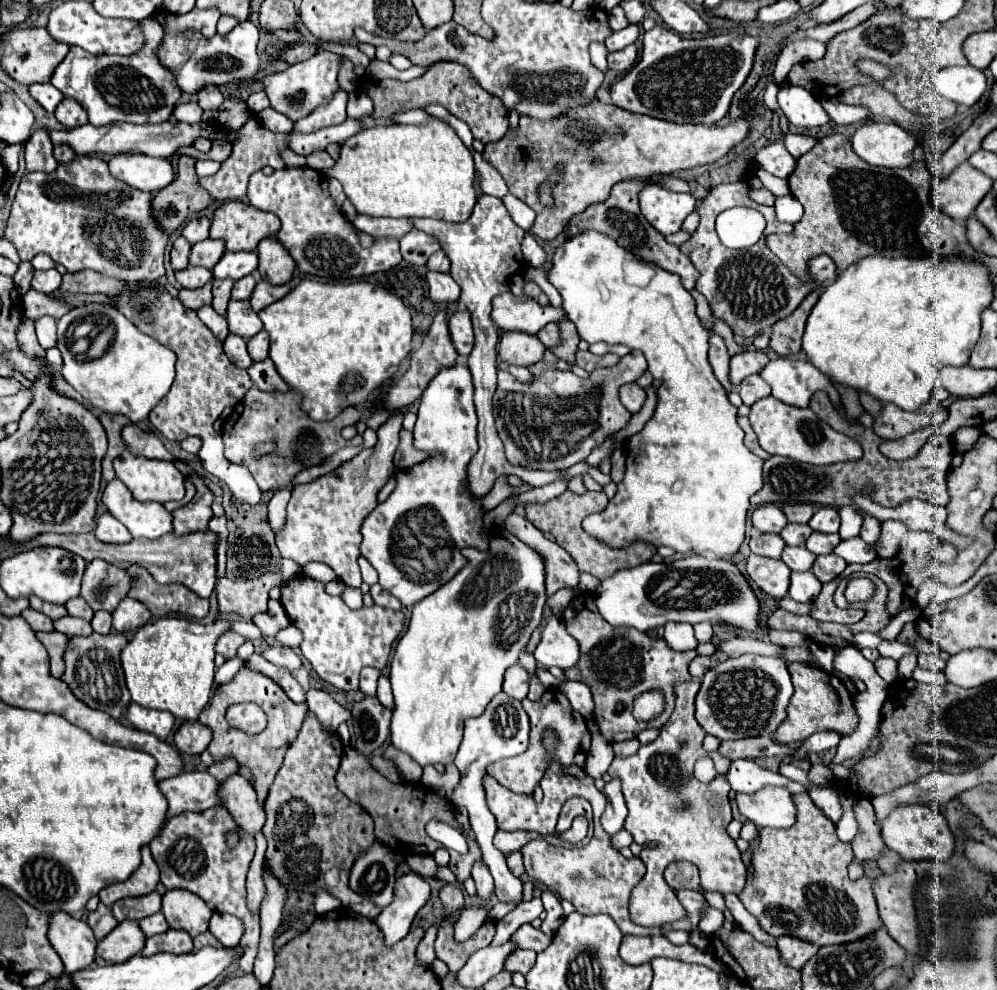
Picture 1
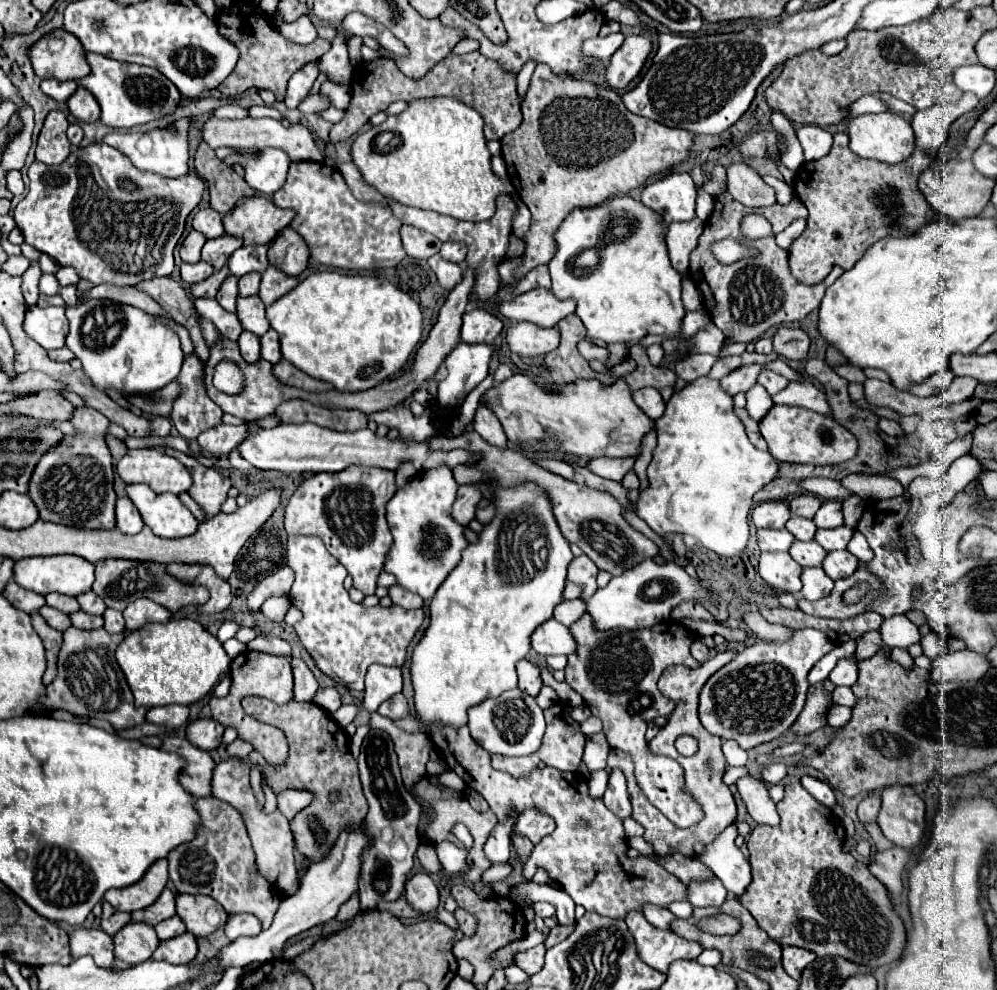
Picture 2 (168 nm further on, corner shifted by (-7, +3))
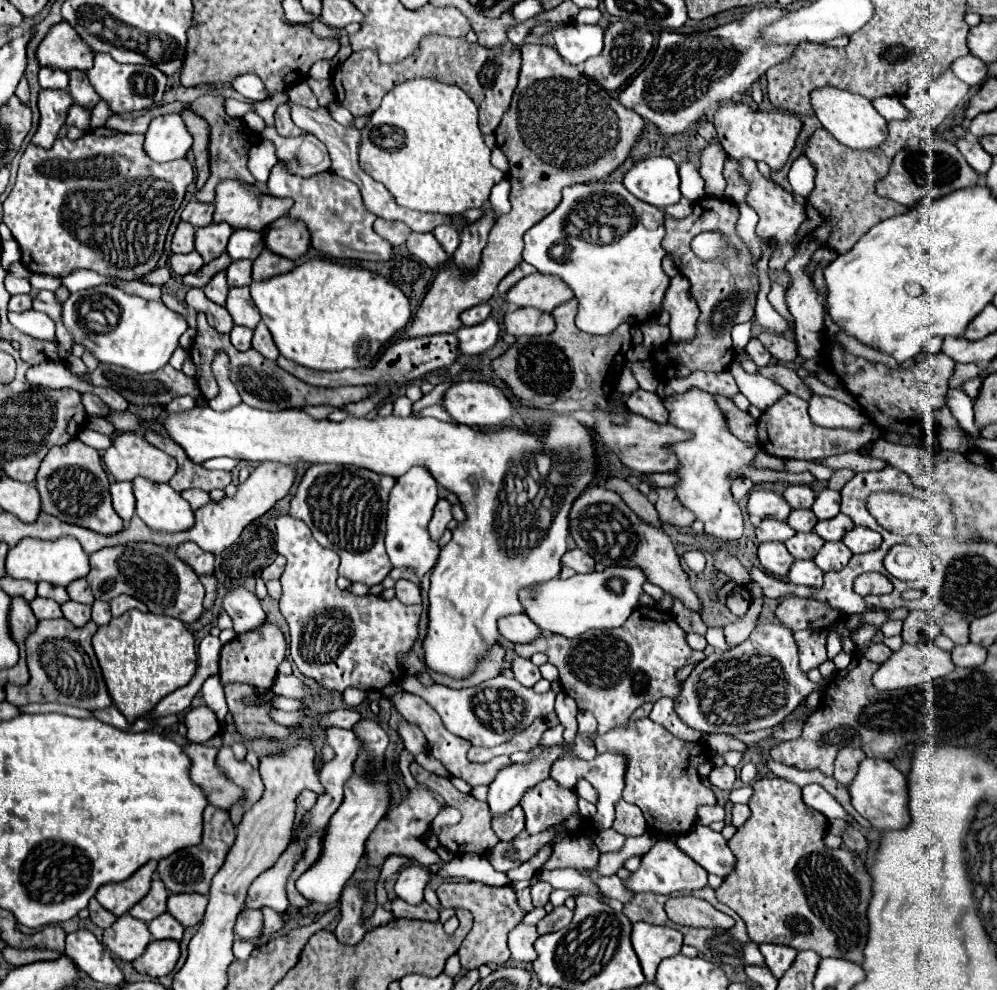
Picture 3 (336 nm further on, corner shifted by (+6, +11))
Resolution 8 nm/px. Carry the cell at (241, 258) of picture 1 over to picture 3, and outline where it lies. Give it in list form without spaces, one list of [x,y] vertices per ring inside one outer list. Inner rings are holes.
[[[238,229],[232,233],[226,251],[232,259],[252,259],[254,261],[262,249],[264,249],[264,237],[260,231]]]

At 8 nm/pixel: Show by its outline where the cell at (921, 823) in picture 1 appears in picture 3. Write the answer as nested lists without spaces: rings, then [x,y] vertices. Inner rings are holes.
[[[864,759],[858,765],[858,773],[854,777],[852,787],[848,787],[852,807],[866,817],[874,829],[886,831],[886,829],[904,829],[908,825],[908,789],[906,789],[906,777],[884,759]]]

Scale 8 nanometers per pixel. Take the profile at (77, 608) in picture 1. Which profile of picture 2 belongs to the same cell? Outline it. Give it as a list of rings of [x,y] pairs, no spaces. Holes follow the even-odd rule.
[[[93,591],[81,593],[81,595],[77,597],[77,601],[79,601],[81,609],[83,609],[85,613],[91,613],[91,615],[103,615],[103,611],[107,609],[105,603],[101,601],[101,597],[97,597]]]

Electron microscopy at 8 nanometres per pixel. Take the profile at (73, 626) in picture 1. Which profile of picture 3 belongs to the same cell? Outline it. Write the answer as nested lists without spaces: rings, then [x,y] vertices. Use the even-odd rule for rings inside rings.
[[[76,601],[64,603],[62,605],[62,613],[76,627],[82,627],[82,625],[86,625],[90,621],[90,607],[82,605],[82,603],[76,603]]]

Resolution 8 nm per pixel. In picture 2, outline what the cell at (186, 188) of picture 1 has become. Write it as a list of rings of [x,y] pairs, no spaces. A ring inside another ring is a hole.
[[[201,143],[193,157],[195,173],[209,187],[209,203],[221,215],[229,213],[241,197],[253,197],[255,191],[247,185],[243,177],[239,177],[233,169],[229,169],[221,159],[215,157],[209,145]]]

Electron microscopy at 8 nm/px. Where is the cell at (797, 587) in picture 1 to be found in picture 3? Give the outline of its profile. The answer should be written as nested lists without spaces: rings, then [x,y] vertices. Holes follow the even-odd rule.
[[[796,561],[788,573],[788,579],[796,585],[806,587],[820,587],[822,585],[822,571],[814,561]]]

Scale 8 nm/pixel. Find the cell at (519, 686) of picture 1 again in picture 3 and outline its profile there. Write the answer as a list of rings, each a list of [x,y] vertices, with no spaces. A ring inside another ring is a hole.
[[[510,655],[510,659],[512,659],[512,671],[516,675],[516,681],[520,681],[524,687],[534,687],[540,681],[540,669],[530,659],[516,655]]]

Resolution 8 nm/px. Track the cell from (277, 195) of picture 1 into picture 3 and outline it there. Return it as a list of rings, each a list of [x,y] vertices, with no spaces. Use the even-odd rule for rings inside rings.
[[[274,165],[268,179],[268,193],[274,197],[290,197],[294,201],[290,217],[300,219],[308,225],[312,235],[312,247],[334,259],[370,259],[388,261],[392,245],[384,241],[372,229],[376,217],[362,205],[362,195],[356,183],[338,177],[332,171],[324,171],[310,179],[290,175],[284,165]]]

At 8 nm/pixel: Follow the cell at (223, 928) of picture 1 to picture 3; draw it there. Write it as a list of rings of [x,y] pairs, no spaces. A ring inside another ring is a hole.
[[[242,911],[236,919],[234,925],[234,933],[246,941],[250,939],[258,939],[260,937],[260,929],[262,929],[262,911]]]

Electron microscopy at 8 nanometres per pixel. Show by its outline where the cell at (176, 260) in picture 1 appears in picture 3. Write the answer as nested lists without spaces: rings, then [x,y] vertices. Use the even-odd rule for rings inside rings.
[[[180,221],[174,239],[172,239],[172,253],[190,253],[194,251],[194,231],[196,227],[192,227],[190,223]]]

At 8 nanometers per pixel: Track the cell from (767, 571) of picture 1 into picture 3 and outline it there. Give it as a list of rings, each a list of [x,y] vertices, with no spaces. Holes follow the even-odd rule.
[[[760,543],[758,559],[762,569],[776,577],[786,577],[794,563],[794,557],[788,553],[784,543]]]

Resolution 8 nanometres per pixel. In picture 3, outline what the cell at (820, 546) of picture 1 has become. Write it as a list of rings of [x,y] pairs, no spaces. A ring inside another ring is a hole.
[[[838,513],[838,515],[832,517],[832,519],[818,521],[814,531],[816,531],[824,541],[840,541],[850,529],[854,529],[852,519],[848,519],[846,515]]]

